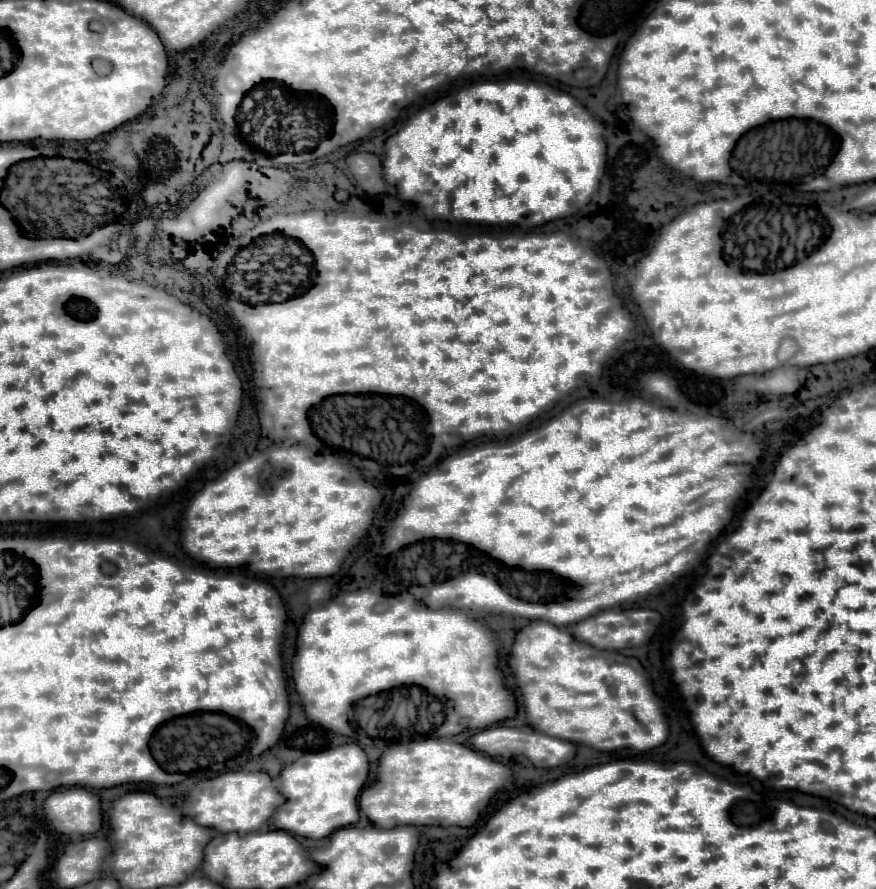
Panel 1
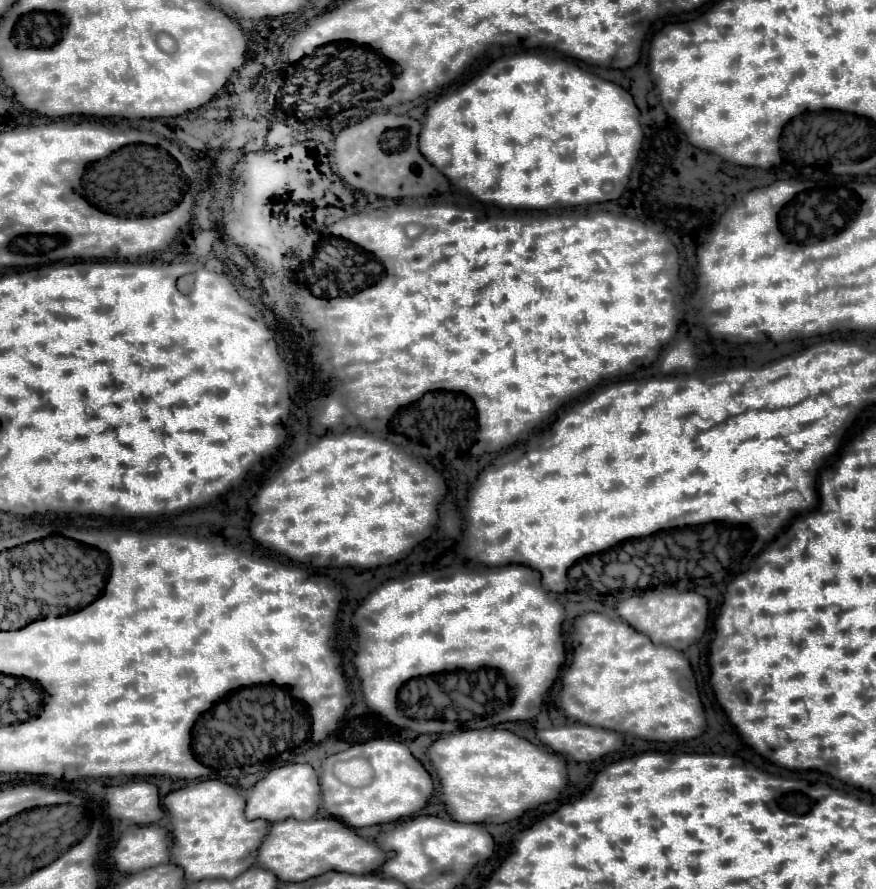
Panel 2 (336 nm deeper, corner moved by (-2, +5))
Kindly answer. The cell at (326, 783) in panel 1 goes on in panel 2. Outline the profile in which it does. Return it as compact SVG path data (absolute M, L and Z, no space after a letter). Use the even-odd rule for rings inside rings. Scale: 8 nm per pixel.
M374 739L364 745L356 745L348 749L350 757L364 755L374 769L374 781L368 787L346 787L338 783L326 769L320 773L320 785L322 785L322 807L336 819L342 819L348 827L370 827L370 825L382 825L392 823L404 817L410 817L412 813L424 809L428 801L434 795L434 781L430 773L424 769L422 761L412 755L412 751L392 739Z

